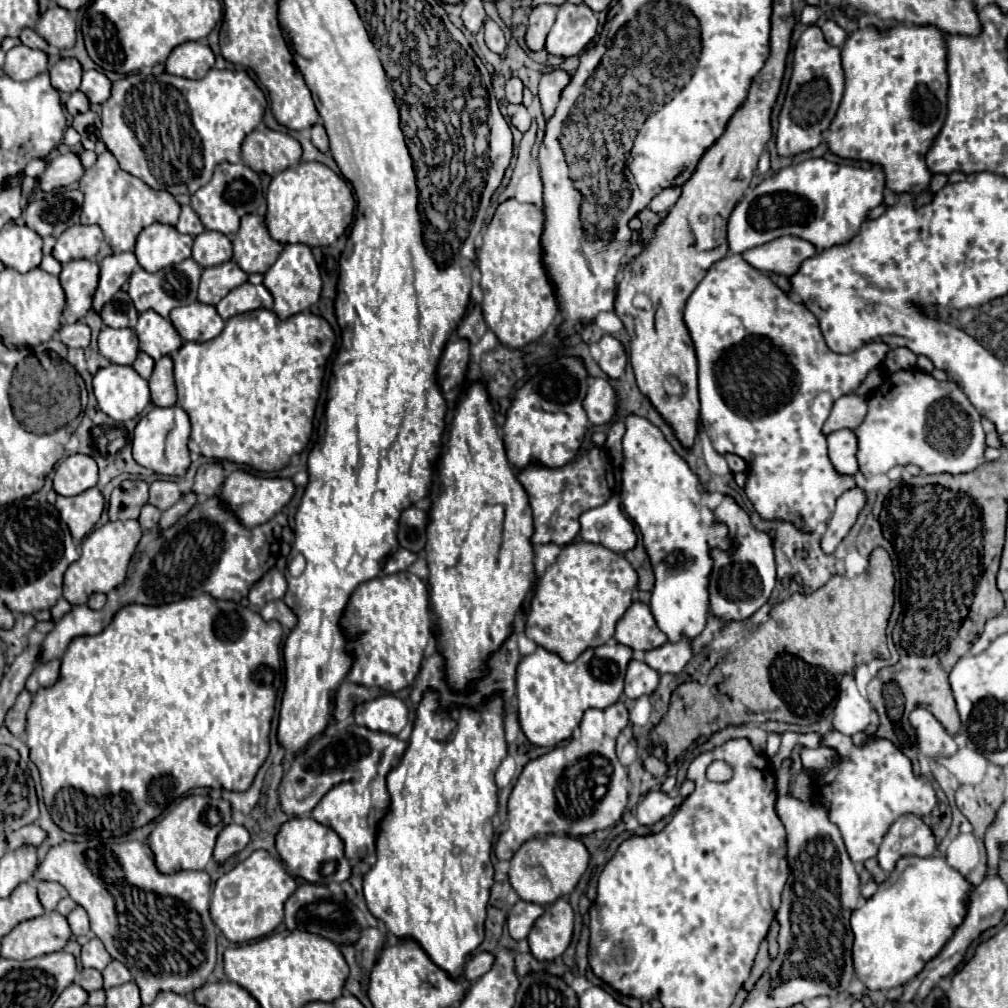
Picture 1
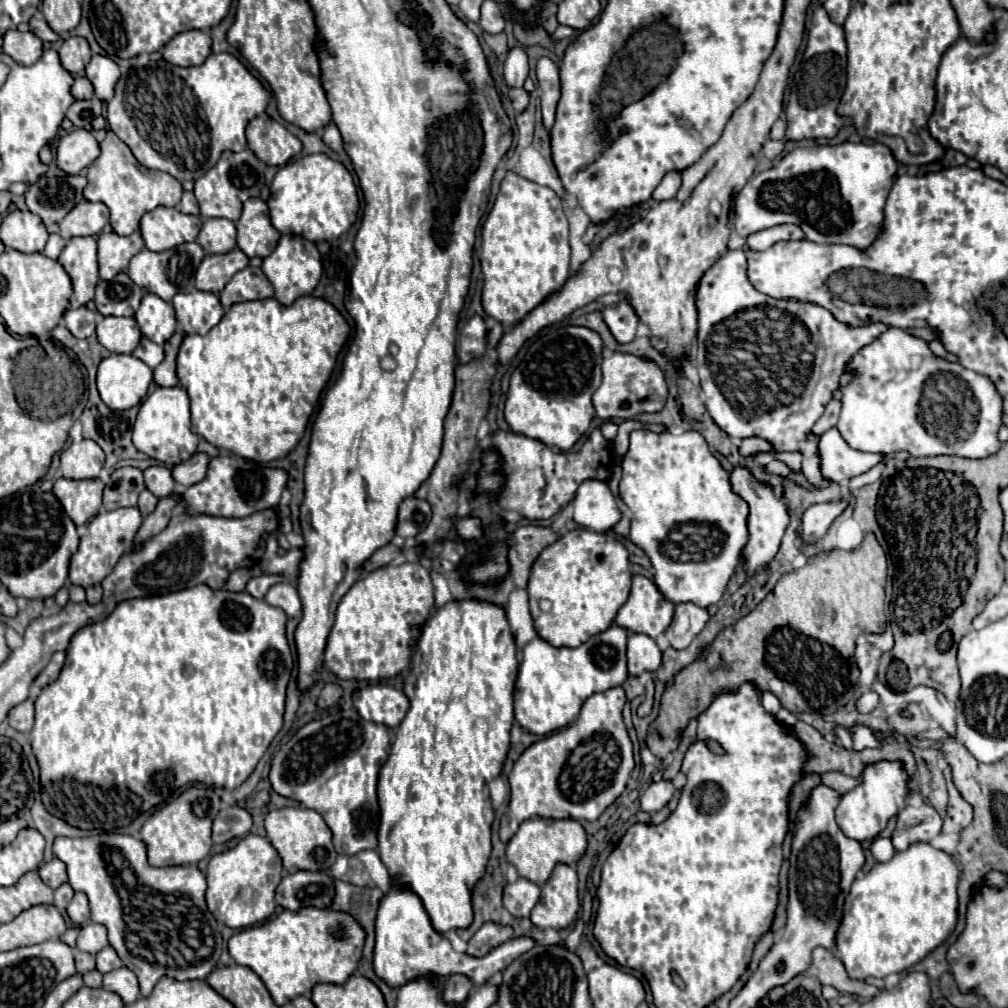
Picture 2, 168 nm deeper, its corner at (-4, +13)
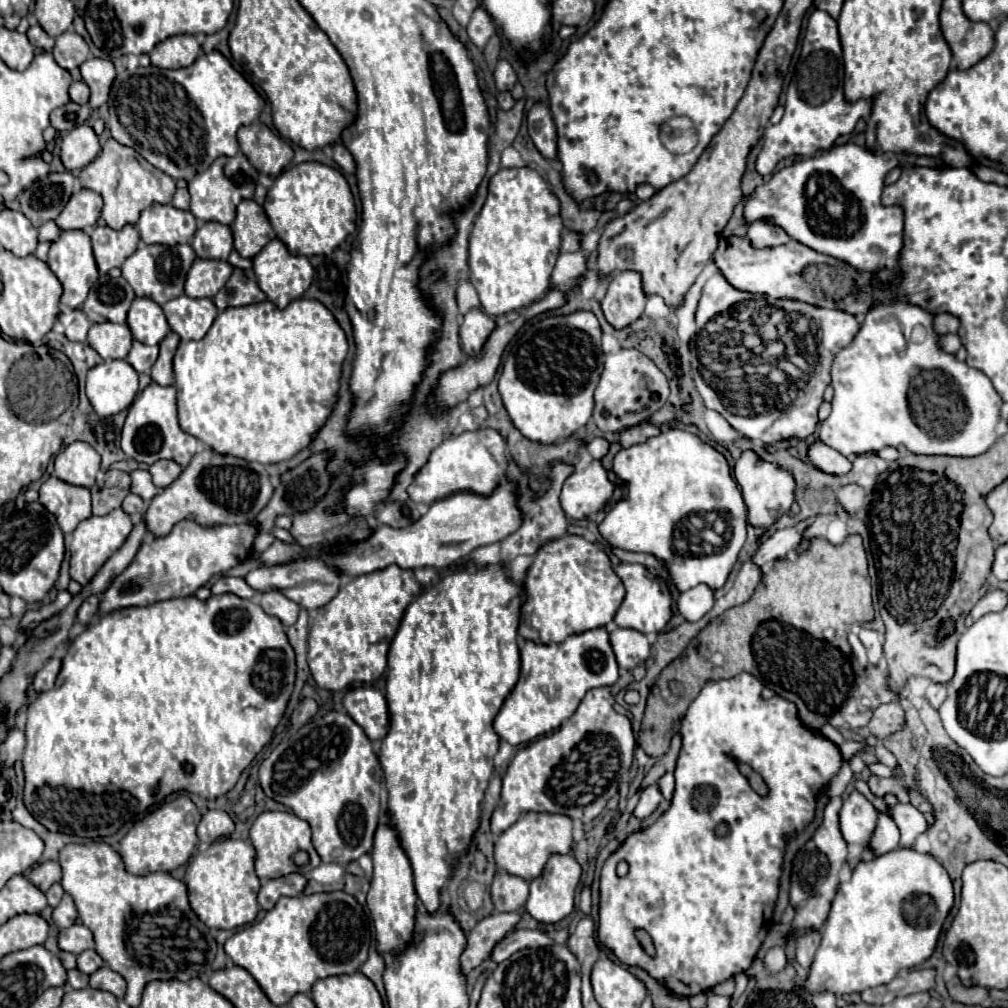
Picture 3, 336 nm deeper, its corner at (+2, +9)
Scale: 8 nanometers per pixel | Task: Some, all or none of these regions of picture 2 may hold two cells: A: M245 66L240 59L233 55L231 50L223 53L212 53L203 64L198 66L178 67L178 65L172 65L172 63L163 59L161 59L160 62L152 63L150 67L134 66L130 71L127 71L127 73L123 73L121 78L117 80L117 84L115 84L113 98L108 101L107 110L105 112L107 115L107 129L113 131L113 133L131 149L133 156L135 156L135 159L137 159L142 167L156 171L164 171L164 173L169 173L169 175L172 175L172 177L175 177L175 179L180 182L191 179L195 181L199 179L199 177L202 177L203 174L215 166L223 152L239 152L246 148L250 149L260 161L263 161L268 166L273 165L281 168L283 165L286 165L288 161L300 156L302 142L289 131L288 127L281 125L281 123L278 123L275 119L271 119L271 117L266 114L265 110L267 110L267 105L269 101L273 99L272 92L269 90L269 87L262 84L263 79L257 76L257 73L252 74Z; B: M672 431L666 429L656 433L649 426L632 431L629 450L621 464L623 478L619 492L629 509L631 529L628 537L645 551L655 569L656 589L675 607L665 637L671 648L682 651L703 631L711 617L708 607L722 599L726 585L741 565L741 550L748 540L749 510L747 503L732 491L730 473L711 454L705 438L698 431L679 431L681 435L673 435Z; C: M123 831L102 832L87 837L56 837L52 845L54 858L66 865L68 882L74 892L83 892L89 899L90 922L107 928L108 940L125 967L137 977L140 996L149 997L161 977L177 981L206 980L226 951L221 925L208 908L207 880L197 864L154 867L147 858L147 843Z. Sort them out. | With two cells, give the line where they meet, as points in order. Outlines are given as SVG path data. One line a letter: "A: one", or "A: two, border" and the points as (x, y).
A: two, border (265, 114), (258, 114), (246, 125), (245, 139), (248, 147)
B: two, border (674, 605), (691, 602), (707, 609)
C: one

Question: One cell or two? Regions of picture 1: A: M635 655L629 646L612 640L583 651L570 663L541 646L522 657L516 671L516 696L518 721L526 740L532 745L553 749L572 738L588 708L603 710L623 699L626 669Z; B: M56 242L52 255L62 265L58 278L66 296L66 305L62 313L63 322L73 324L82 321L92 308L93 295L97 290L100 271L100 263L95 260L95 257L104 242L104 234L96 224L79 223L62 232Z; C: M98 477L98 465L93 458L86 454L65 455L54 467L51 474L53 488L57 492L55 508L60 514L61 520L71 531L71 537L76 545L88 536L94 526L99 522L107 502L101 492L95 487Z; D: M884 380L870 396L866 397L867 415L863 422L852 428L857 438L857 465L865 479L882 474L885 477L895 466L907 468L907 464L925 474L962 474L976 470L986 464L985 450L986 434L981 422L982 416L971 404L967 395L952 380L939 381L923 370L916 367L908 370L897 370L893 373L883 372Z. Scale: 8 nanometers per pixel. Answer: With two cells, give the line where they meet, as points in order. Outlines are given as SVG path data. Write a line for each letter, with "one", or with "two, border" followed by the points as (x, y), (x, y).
A: one
B: two, border (94, 260), (81, 257), (69, 260), (62, 265)
C: two, border (94, 487), (89, 487), (75, 495), (58, 495)
D: one

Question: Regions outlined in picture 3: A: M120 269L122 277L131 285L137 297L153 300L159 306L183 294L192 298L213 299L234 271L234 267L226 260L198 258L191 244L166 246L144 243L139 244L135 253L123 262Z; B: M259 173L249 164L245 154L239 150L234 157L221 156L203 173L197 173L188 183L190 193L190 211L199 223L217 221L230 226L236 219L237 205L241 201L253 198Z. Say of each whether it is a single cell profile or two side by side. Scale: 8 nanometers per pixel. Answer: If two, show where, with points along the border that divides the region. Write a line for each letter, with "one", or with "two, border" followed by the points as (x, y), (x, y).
A: two, border (197, 258), (190, 264), (185, 275), (184, 293)
B: one

